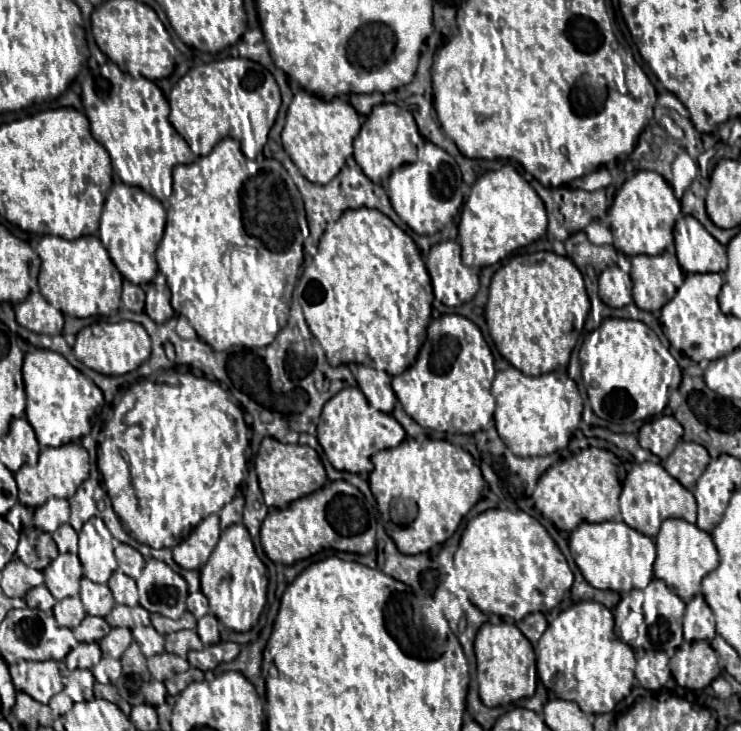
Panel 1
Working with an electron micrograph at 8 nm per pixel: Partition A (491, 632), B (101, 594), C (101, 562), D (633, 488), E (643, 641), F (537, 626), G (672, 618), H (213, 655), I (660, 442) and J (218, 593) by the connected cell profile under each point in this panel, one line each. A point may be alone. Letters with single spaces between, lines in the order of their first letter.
A
B
C
D
E G
F
H
I
J

